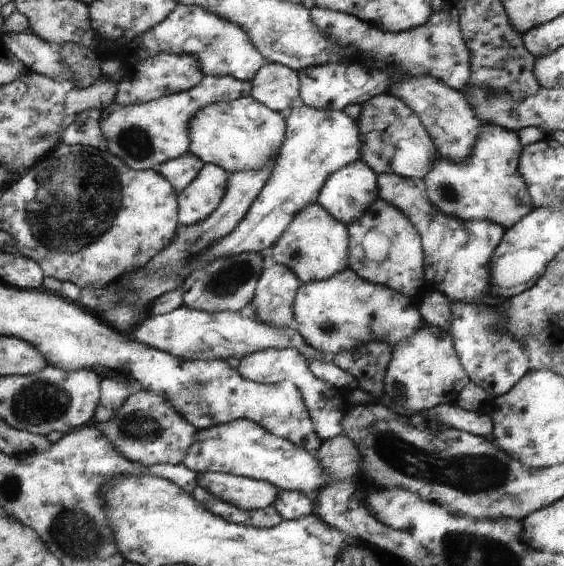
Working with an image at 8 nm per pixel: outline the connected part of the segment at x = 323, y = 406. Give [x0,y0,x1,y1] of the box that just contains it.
[237,348,344,442]

